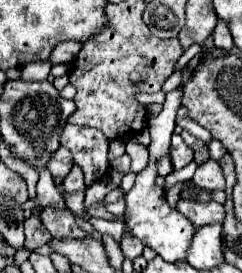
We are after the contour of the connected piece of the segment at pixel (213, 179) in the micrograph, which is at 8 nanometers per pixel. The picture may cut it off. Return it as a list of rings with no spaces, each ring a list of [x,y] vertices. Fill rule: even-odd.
[[[214,159],[204,161],[198,165],[192,183],[200,189],[224,189],[224,177],[220,173],[220,165]]]

